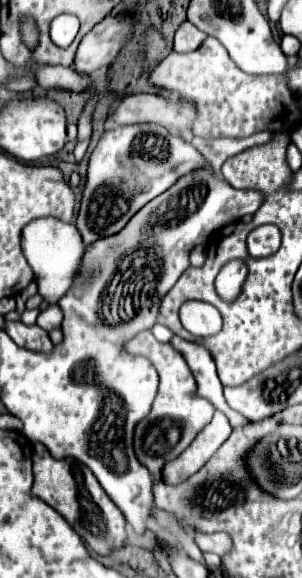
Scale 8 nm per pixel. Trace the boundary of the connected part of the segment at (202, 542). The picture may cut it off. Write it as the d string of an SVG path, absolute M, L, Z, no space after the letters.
M217 532L213 535L195 533L195 543L199 545L201 551L211 551L211 553L217 553L217 555L225 555L233 547L233 541L225 532Z

